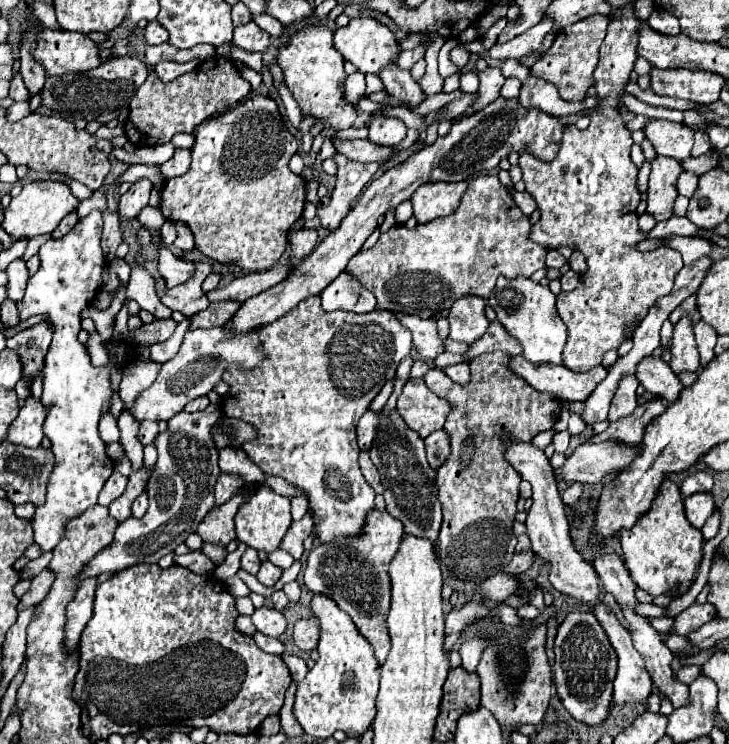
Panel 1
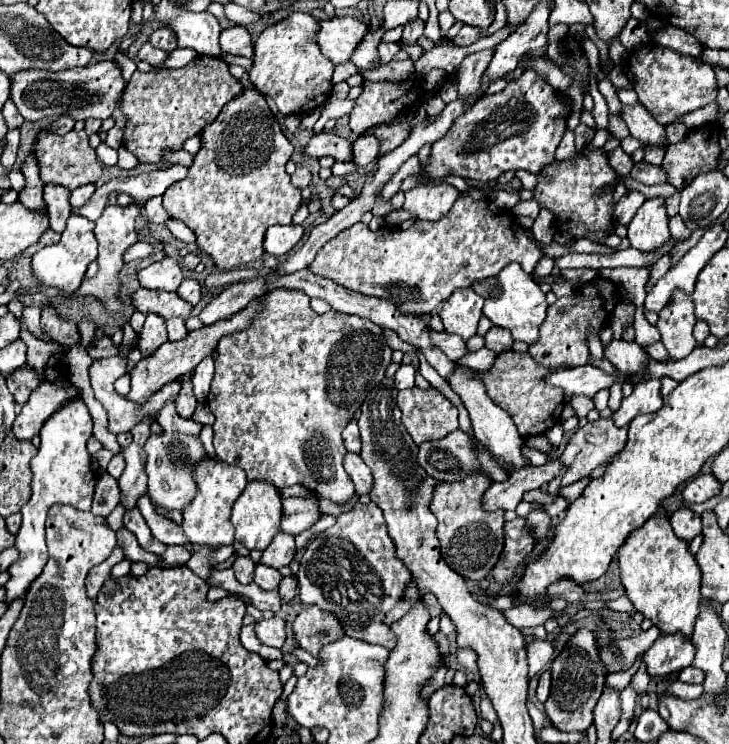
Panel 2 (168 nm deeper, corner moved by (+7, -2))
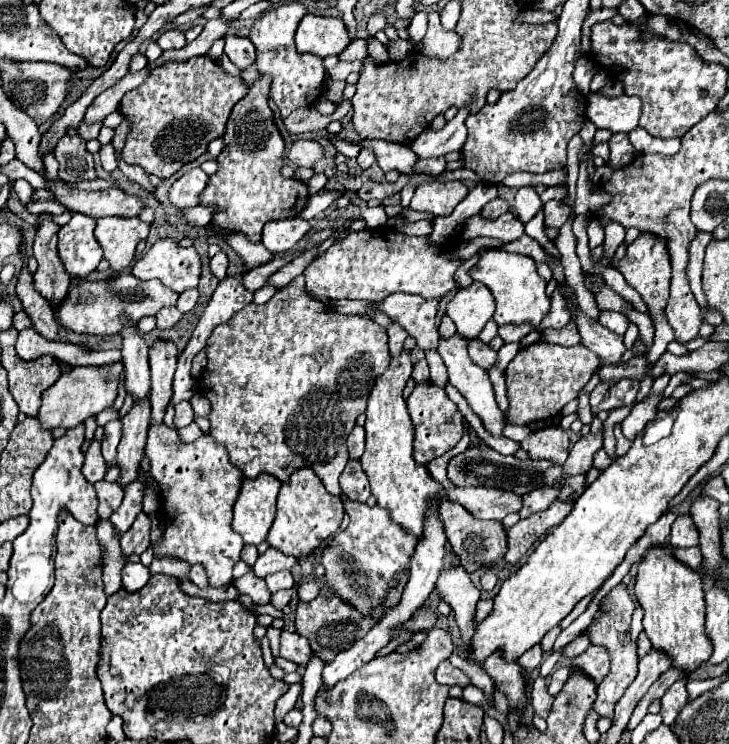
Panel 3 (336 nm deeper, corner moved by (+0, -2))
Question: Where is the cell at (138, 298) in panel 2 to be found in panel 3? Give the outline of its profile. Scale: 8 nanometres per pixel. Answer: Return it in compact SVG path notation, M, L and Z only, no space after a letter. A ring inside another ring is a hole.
M119 274L115 280L81 280L71 286L65 302L59 306L57 318L65 328L75 332L87 332L97 336L111 336L121 330L119 316L125 312L133 322L139 322L143 316L155 316L163 306L175 306L179 294L163 286L159 280L141 282L133 274Z

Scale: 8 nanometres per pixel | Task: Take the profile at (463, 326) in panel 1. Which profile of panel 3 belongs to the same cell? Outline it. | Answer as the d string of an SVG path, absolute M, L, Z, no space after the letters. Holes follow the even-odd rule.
M473 282L467 288L459 288L447 304L447 316L455 322L457 332L463 338L477 338L487 320L495 312L495 300L487 286Z

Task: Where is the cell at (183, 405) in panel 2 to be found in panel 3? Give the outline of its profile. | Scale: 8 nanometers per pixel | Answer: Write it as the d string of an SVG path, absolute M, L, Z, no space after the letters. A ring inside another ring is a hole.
M179 402L175 406L175 420L173 420L175 428L183 428L183 426L191 424L193 418L195 418L195 412L191 408L191 402Z

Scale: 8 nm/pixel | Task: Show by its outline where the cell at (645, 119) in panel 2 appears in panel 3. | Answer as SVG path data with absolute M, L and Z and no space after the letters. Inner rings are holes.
M589 96L587 98L587 118L597 128L607 128L611 132L631 132L639 126L641 102L635 96Z

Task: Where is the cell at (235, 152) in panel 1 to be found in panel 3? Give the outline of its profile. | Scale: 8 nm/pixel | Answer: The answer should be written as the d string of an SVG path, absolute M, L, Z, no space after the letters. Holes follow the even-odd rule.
M259 76L255 80L255 84L249 88L249 94L235 104L235 110L231 112L231 118L227 120L227 130L223 134L225 148L215 158L219 170L213 176L209 176L205 190L199 194L201 206L217 208L217 212L213 214L213 220L209 224L213 230L223 230L227 234L241 232L241 234L245 234L245 238L249 242L261 242L263 226L269 220L283 220L283 218L299 216L309 200L309 190L301 180L281 176L281 168L285 164L285 140L283 140L281 132L277 130L277 126L273 122L273 112L267 104L269 102L269 86L271 86L271 78Z

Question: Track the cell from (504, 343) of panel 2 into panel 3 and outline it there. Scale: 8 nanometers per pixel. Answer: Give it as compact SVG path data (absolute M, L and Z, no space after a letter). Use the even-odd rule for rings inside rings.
M505 324L505 326L499 326L499 336L503 342L519 342L523 336L527 336L533 328L529 324Z

